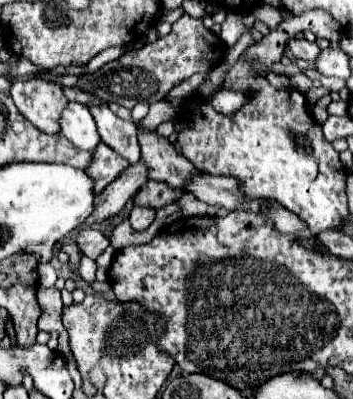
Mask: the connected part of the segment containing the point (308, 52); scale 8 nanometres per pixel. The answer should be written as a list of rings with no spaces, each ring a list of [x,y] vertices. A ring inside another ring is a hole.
[[[289,40],[287,46],[295,58],[303,58],[303,60],[315,60],[317,54],[321,52],[319,46],[309,40]]]

